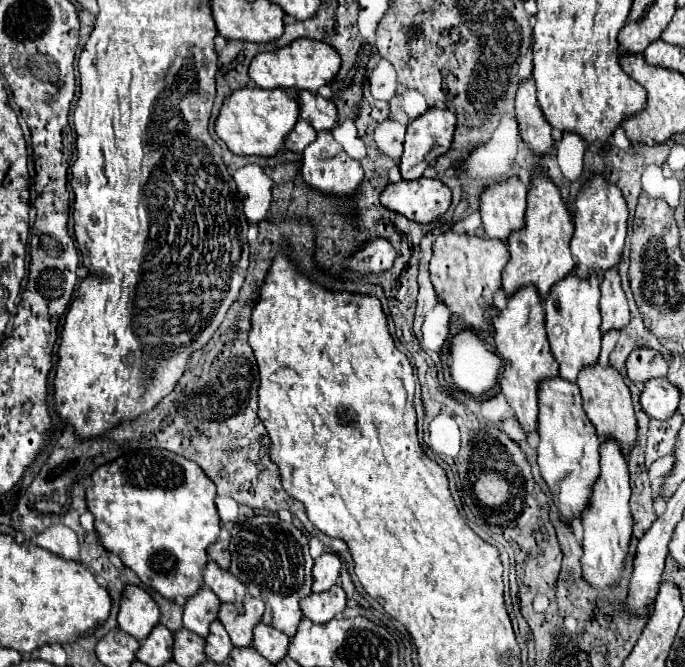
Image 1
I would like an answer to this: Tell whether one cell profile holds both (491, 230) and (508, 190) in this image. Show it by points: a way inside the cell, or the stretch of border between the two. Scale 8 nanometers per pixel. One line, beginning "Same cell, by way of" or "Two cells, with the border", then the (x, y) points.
Same cell, by way of (500, 221), (497, 206)

